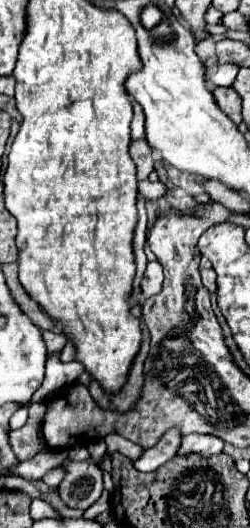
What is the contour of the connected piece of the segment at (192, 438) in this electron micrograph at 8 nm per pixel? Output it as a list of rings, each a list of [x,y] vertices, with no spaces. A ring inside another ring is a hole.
[[[186,435],[176,455],[218,455],[224,449],[224,441],[214,435]]]

